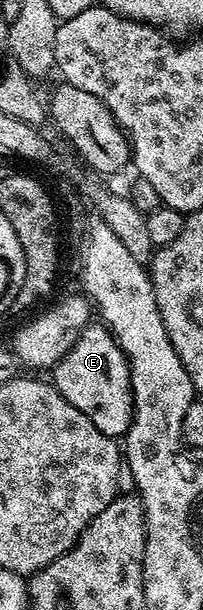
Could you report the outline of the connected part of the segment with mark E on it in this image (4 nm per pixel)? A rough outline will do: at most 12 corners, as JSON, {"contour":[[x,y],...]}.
{"contour":[[90,322],[52,369],[53,387],[103,434],[133,421],[129,363]]}

